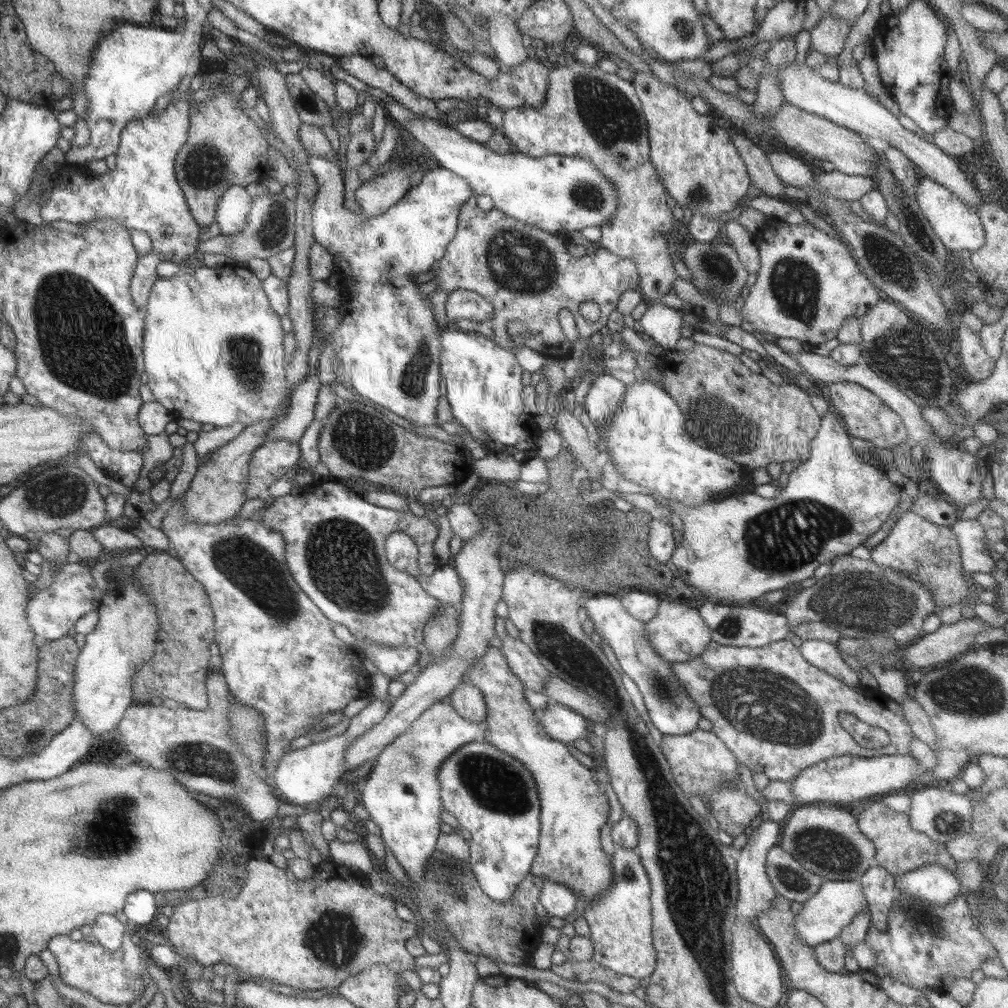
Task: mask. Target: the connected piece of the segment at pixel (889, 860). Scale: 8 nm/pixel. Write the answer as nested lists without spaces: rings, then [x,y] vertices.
[[[881,797],[871,799],[864,808],[856,808],[857,821],[862,834],[869,838],[876,847],[875,863],[885,868],[890,874],[901,875],[926,865],[940,865],[953,870],[956,864],[947,851],[945,843],[934,842],[925,834],[915,832],[910,826],[907,813],[894,812],[884,806]]]

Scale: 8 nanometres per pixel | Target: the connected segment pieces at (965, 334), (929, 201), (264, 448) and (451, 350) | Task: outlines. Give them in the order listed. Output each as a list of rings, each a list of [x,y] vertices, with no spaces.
[[[963,321],[956,329],[956,335],[960,344],[962,375],[974,383],[988,378],[995,369],[996,361],[983,347],[979,333],[970,329]]]
[[[920,175],[916,196],[921,206],[921,213],[925,215],[926,220],[932,225],[936,236],[948,250],[969,250],[973,253],[981,246],[984,246],[986,231],[983,229],[983,223],[980,222],[979,214],[974,212],[974,208],[966,206],[948,188],[944,188],[942,184]]]
[[[287,440],[266,441],[254,450],[244,492],[247,500],[262,497],[271,484],[278,482],[300,460],[300,456],[299,445]]]
[[[462,289],[455,290],[448,298],[448,322],[446,326],[440,326],[442,365],[439,366],[446,380],[446,398],[456,421],[464,426],[474,439],[480,440],[488,451],[512,456],[516,452],[524,452],[531,457],[542,431],[536,424],[536,416],[524,412],[524,385],[521,379],[524,374],[523,368],[514,352],[498,346],[483,334],[460,330],[457,325],[459,318],[452,308],[460,304],[470,304],[476,298],[481,296]]]

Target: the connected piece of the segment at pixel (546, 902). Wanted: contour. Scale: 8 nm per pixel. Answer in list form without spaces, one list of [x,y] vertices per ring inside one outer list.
[[[544,880],[538,902],[546,909],[549,916],[566,919],[576,909],[577,901],[576,894],[567,886]]]

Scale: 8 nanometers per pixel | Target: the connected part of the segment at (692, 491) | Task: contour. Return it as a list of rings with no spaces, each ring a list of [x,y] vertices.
[[[645,380],[627,387],[626,394],[608,425],[598,428],[605,438],[615,470],[624,478],[662,494],[672,505],[705,505],[720,494],[731,497],[750,486],[752,470],[723,454],[696,444],[686,432],[687,418],[664,387]]]

